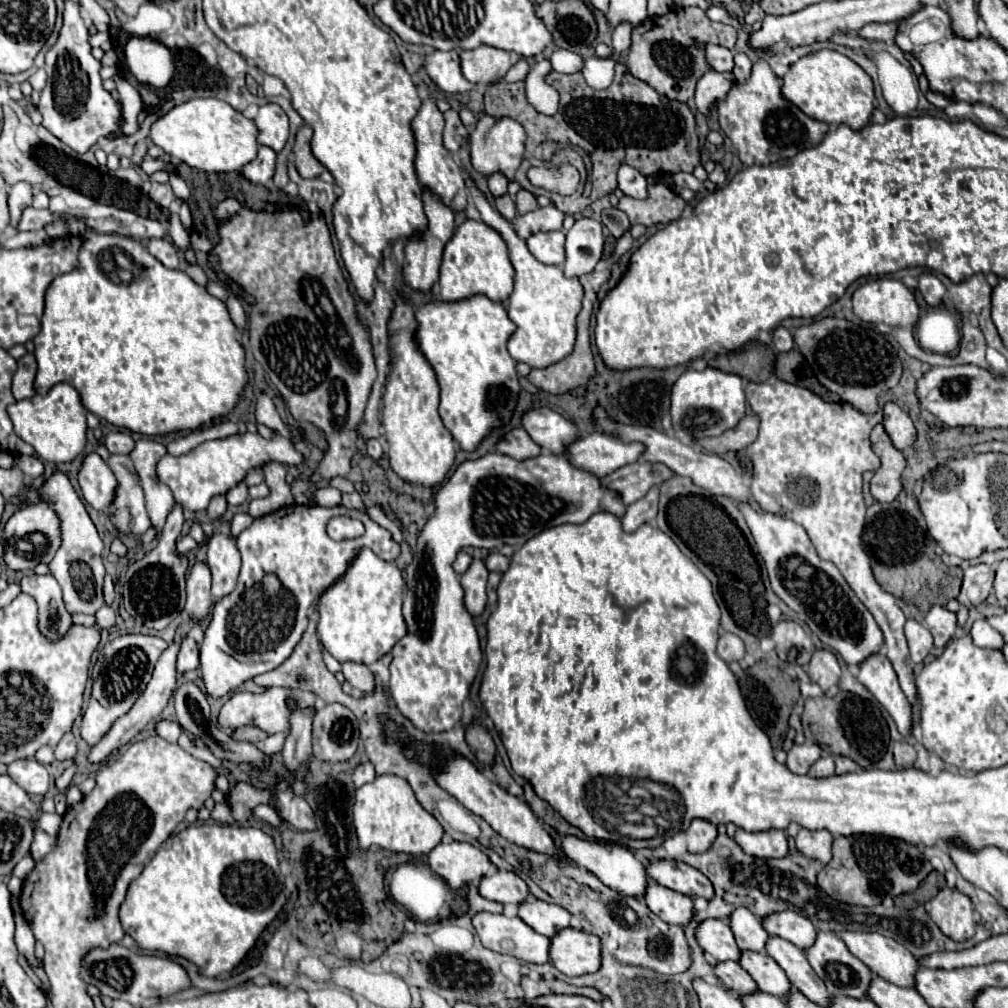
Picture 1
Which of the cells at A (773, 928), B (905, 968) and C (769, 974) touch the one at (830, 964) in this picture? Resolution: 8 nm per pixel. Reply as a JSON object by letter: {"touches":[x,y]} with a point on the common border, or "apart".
{"A":{"touches":[813,941]},"B":{"touches":[853,954]},"C":"apart"}

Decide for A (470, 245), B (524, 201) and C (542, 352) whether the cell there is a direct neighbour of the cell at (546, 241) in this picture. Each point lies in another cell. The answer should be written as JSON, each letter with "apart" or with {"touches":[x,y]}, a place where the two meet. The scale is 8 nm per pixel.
{"A":"apart","B":"apart","C":{"touches":[537,258]}}

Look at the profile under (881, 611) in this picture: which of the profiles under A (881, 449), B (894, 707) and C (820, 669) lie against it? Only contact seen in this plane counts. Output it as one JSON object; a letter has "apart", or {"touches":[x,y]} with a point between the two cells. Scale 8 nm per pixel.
{"A":{"touches":[877,456]},"B":{"touches":[900,688]},"C":"apart"}

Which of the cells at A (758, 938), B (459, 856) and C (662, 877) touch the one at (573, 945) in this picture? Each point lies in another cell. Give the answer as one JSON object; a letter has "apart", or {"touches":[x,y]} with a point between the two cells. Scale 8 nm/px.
{"A":"apart","B":"apart","C":"apart"}

